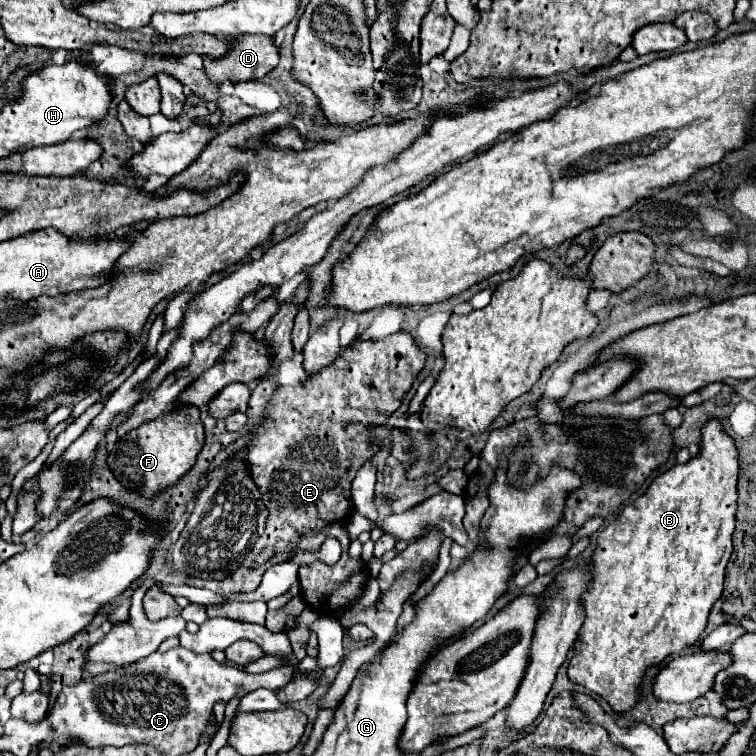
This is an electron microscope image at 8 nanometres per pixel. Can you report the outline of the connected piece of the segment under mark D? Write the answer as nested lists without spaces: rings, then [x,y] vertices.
[[[240,36],[230,40],[228,54],[224,58],[204,58],[204,68],[208,78],[216,84],[222,80],[246,82],[260,80],[280,60],[280,48],[272,38],[264,36]]]

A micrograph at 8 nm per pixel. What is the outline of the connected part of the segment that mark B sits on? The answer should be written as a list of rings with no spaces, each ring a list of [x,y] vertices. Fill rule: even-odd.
[[[716,418],[708,420],[702,426],[702,442],[700,442],[700,452],[698,456],[690,458],[686,464],[676,464],[670,470],[658,474],[652,484],[648,486],[648,490],[634,502],[626,504],[624,510],[616,516],[614,522],[610,522],[598,536],[598,546],[592,554],[594,562],[592,562],[592,574],[594,574],[594,582],[590,586],[590,590],[584,594],[584,608],[586,608],[586,620],[578,632],[580,642],[576,644],[576,656],[570,660],[568,666],[568,676],[570,680],[574,680],[576,684],[586,686],[590,692],[600,694],[608,704],[612,704],[614,712],[626,712],[630,710],[636,700],[638,700],[638,684],[640,678],[644,674],[644,670],[652,664],[662,662],[664,658],[668,658],[672,652],[680,652],[684,648],[690,648],[698,642],[700,634],[706,628],[708,622],[708,614],[710,608],[714,606],[714,602],[722,596],[722,584],[724,584],[724,572],[726,572],[726,564],[730,560],[732,554],[732,534],[734,534],[734,512],[736,512],[736,484],[738,484],[738,474],[740,474],[740,460],[738,460],[738,450],[736,450],[736,442],[734,438],[730,438],[730,434],[724,432],[724,428],[720,426],[720,422],[716,422]]]

